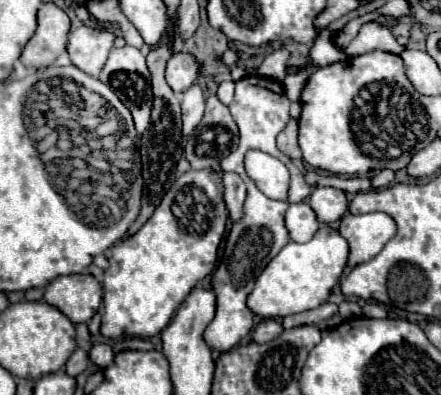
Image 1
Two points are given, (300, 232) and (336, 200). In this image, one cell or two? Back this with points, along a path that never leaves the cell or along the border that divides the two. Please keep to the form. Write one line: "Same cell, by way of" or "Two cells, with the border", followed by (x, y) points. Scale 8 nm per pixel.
Two cells, with the border (307, 200), (309, 206), (311, 206), (311, 208), (313, 208), (313, 210), (315, 211), (315, 214), (317, 215), (317, 218), (320, 220), (321, 224)

